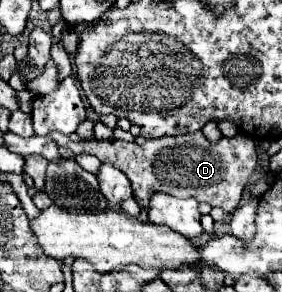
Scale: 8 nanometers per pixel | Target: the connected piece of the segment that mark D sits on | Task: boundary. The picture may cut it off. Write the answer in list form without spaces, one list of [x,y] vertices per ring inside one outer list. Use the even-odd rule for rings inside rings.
[[[201,131],[187,135],[169,135],[159,139],[149,139],[143,145],[131,141],[77,141],[67,143],[75,155],[91,153],[105,163],[119,167],[131,181],[133,195],[147,205],[147,197],[153,193],[167,193],[173,197],[195,197],[199,203],[209,203],[211,207],[221,207],[225,213],[237,209],[243,189],[249,183],[251,173],[257,167],[255,141],[243,133],[235,137],[221,137],[217,143],[205,139]]]

